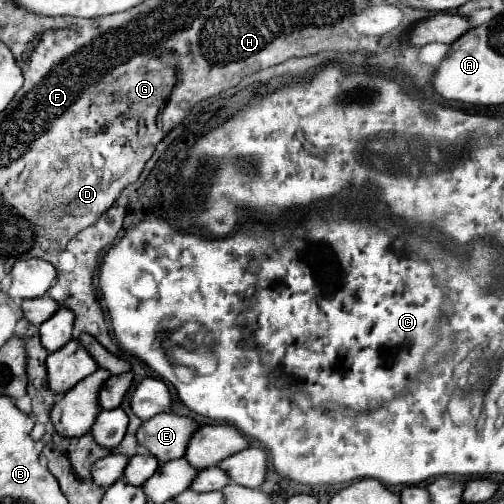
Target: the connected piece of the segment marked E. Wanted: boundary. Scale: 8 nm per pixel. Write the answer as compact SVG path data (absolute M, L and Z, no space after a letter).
M162 413L142 423L136 433L136 439L160 463L166 463L184 457L190 437L194 435L194 431L198 431L198 427L200 425L190 417Z

